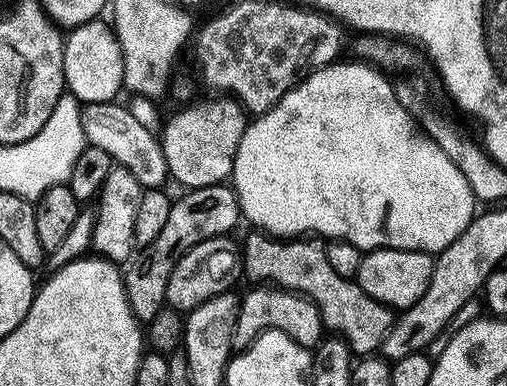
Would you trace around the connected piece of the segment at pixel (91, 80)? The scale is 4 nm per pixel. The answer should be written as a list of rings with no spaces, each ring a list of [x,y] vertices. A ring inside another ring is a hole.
[[[102,18],[94,19],[92,23],[86,23],[74,28],[65,39],[65,81],[68,92],[76,95],[83,105],[91,103],[114,103],[124,94],[123,78],[125,77],[125,61],[123,60],[122,45],[115,34],[115,28],[110,22],[103,23]]]

